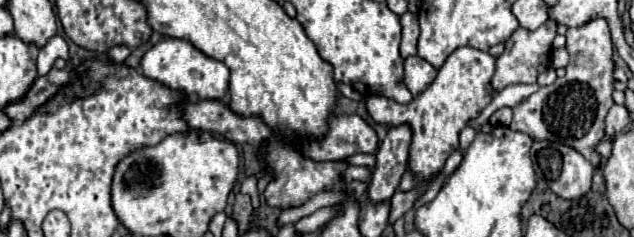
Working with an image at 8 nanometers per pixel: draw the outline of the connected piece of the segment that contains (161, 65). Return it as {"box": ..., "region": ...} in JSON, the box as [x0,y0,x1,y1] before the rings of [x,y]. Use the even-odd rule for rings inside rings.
{"box":[140,38,228,100],"region":[[[166,38],[166,40],[158,42],[156,46],[152,46],[144,54],[140,68],[142,68],[144,76],[148,76],[148,78],[172,88],[172,90],[180,90],[188,96],[196,94],[202,100],[220,100],[228,90],[228,68],[226,68],[226,64],[202,54],[196,46],[192,46],[186,40]]]}

